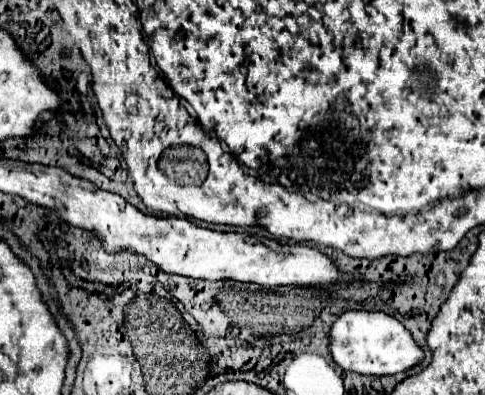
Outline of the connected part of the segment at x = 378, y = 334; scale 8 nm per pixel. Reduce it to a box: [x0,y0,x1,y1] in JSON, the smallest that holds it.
[329,310,423,376]

